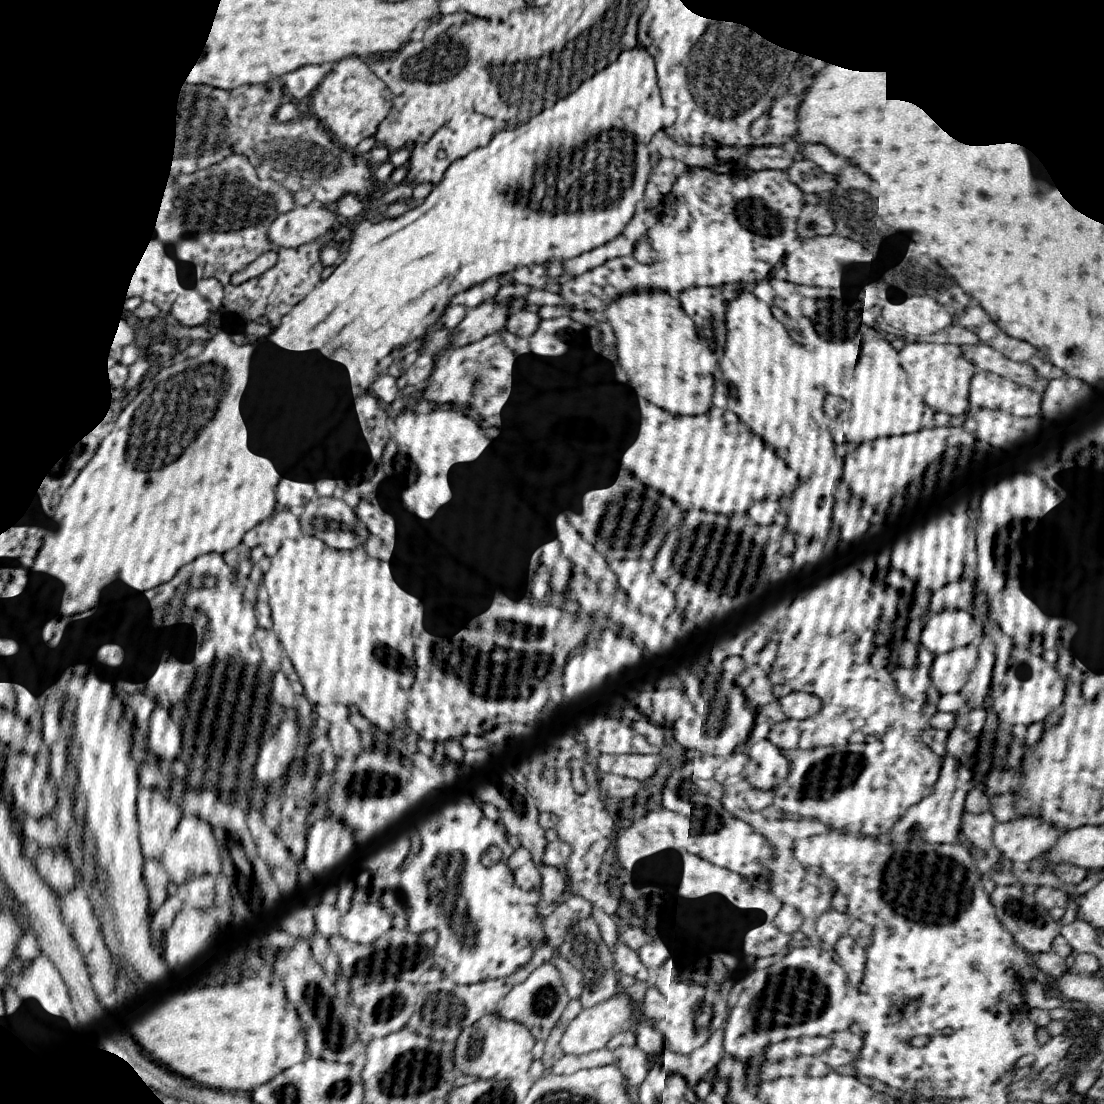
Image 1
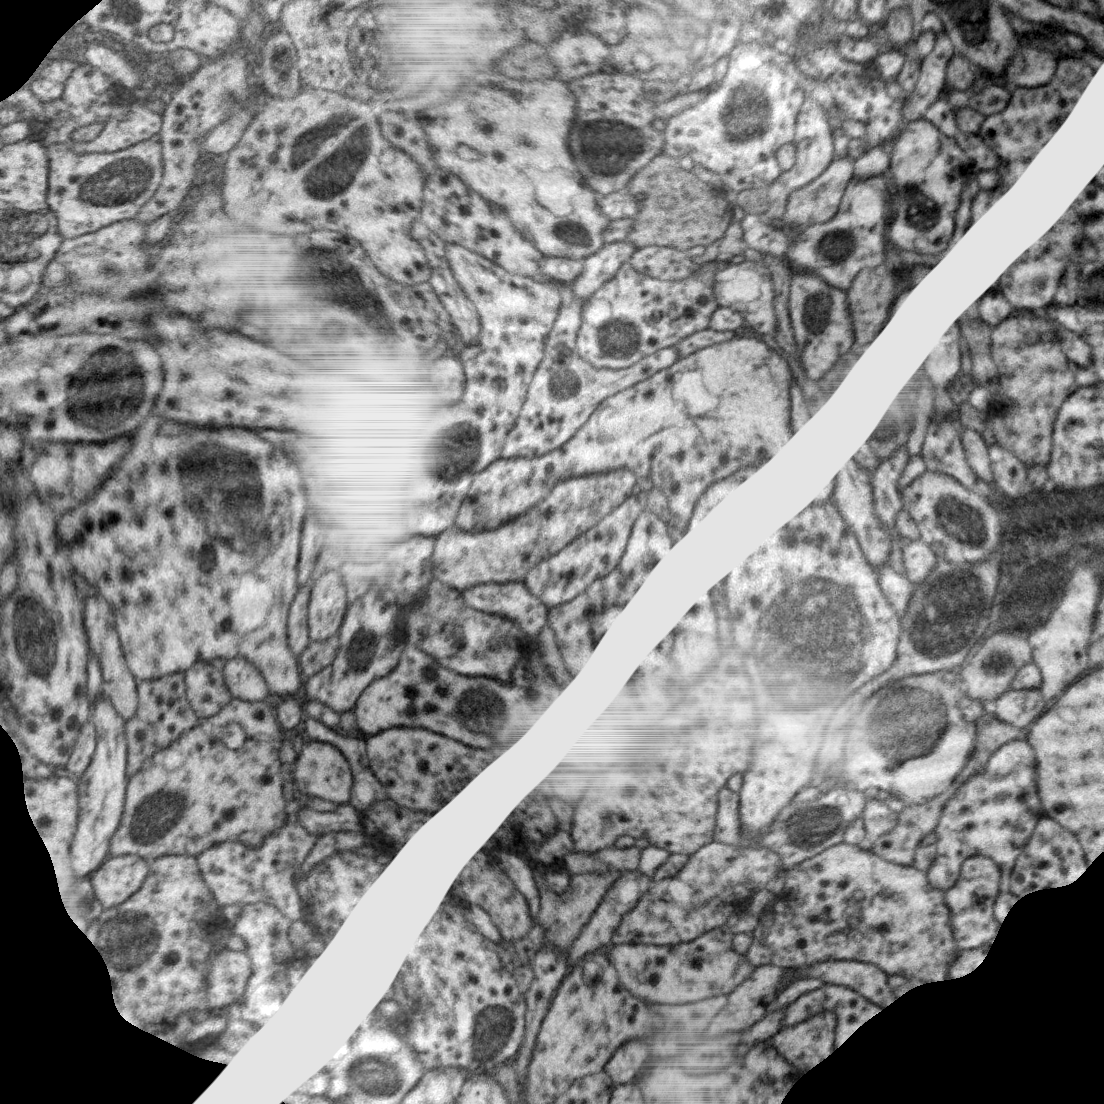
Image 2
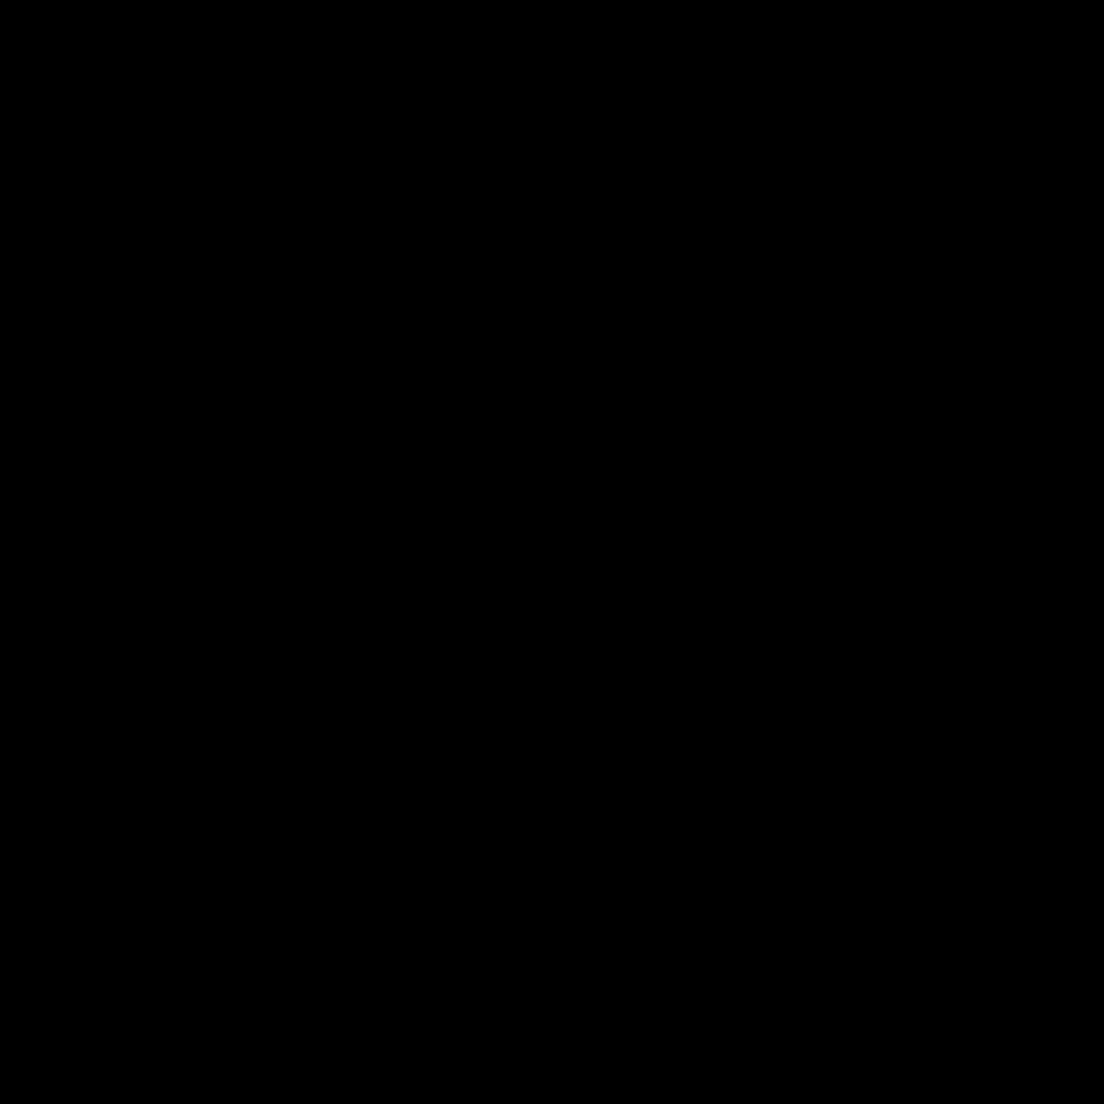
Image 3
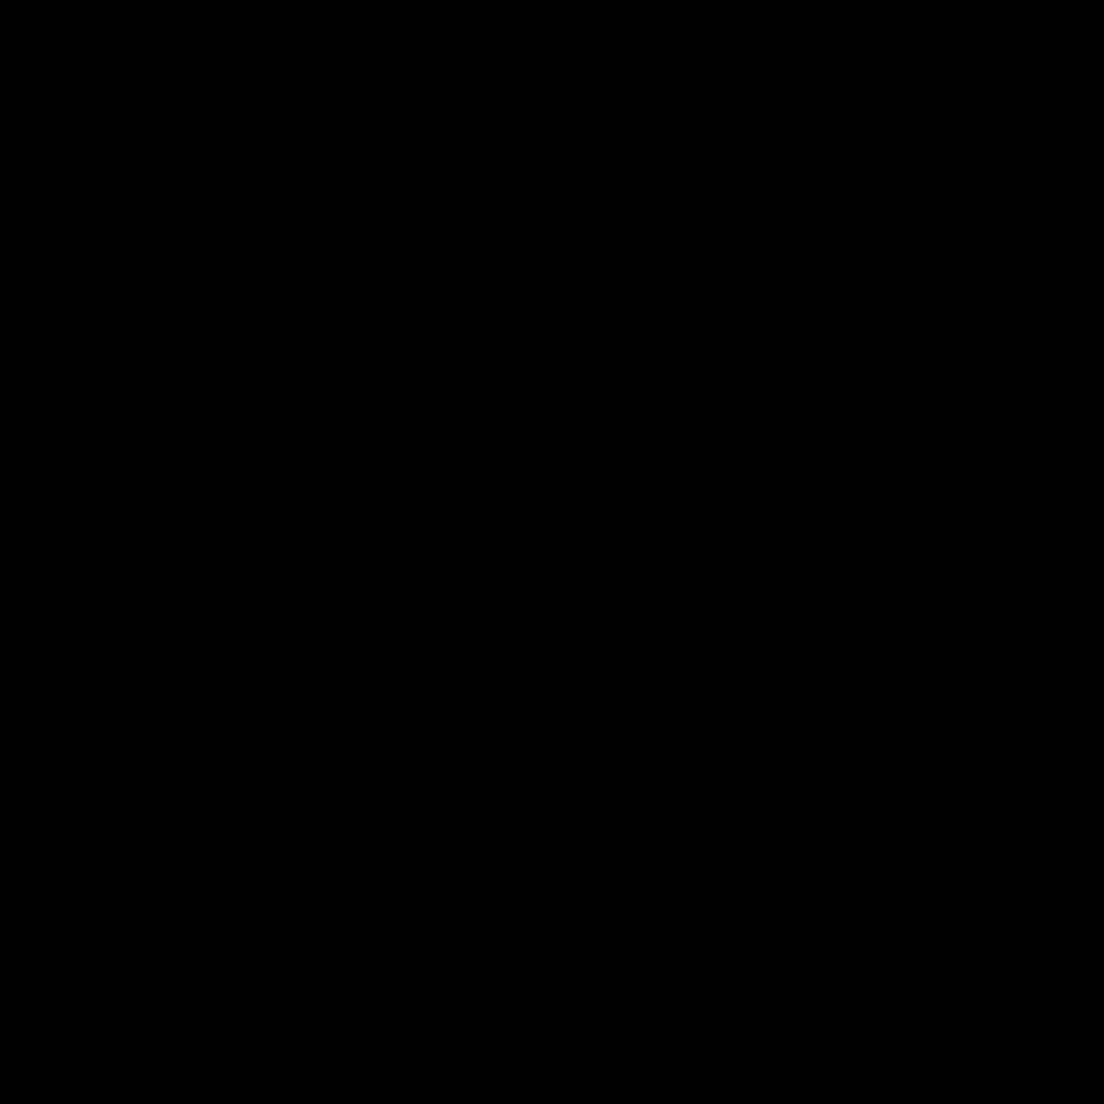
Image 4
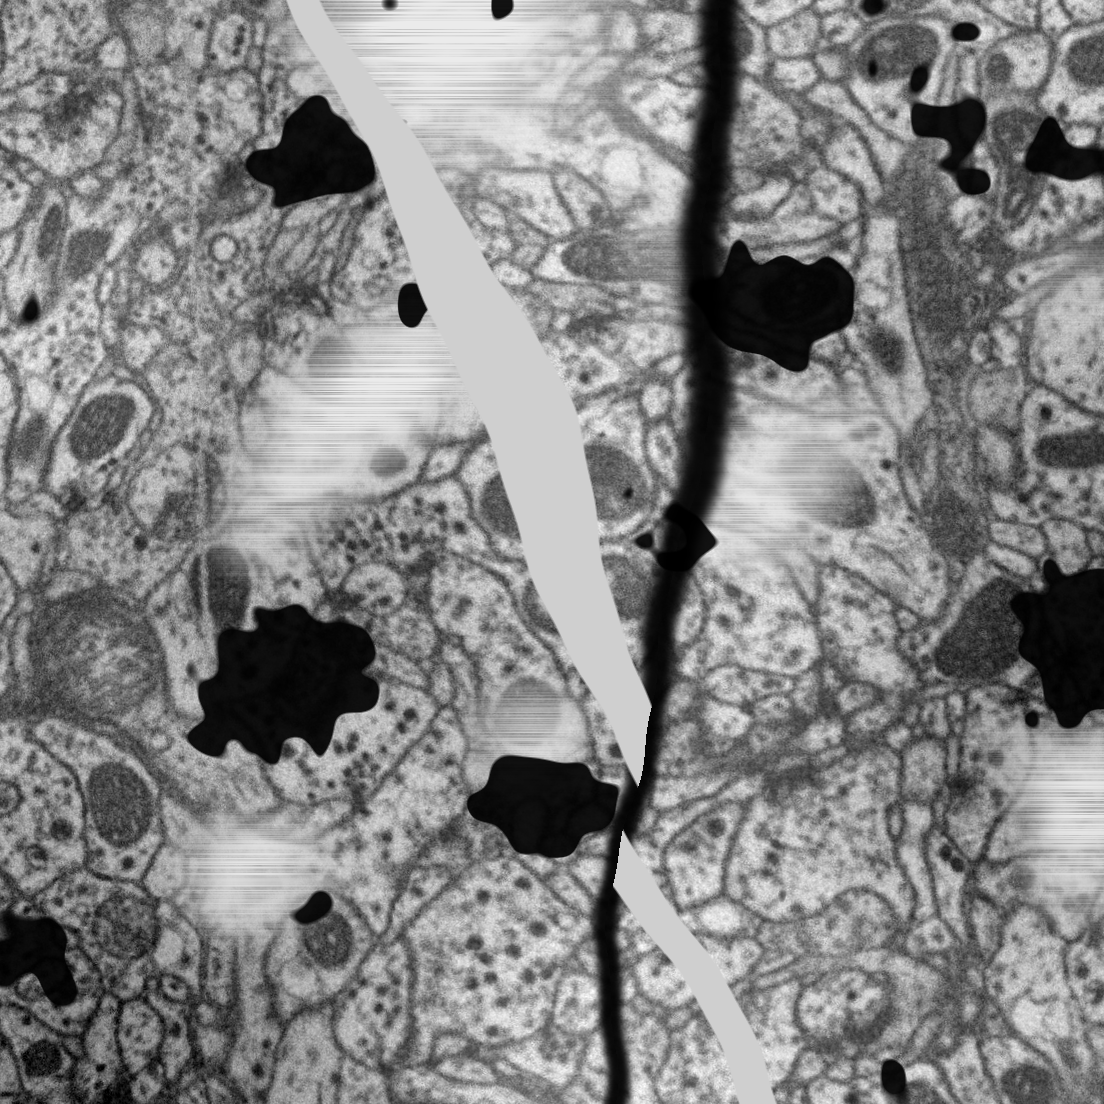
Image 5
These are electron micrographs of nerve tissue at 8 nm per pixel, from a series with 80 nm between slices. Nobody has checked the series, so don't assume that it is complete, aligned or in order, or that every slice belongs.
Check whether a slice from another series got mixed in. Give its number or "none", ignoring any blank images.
1

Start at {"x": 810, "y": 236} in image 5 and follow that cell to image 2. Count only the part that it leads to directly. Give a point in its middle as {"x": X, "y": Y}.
{"x": 1009, "y": 474}

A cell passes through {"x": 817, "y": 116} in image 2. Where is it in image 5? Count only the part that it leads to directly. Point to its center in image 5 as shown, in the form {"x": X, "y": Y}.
{"x": 531, "y": 193}

